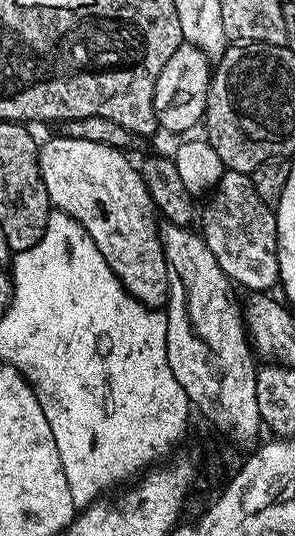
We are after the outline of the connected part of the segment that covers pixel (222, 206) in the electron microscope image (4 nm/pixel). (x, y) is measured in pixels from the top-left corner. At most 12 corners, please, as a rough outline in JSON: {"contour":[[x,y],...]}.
{"contour":[[224,169],[201,233],[247,292],[279,281],[274,209]]}

